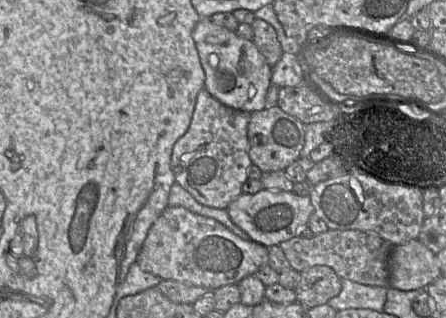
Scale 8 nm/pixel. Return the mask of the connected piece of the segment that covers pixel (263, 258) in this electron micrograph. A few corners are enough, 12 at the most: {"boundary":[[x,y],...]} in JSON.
{"boundary":[[167,207],[136,264],[210,290],[268,264],[268,248]]}

